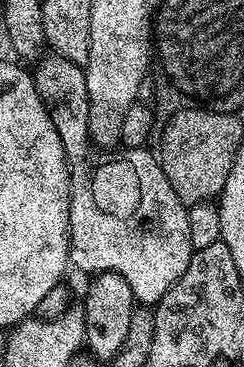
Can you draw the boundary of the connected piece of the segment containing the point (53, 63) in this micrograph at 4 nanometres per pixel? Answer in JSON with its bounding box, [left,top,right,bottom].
[33,55,194,307]

